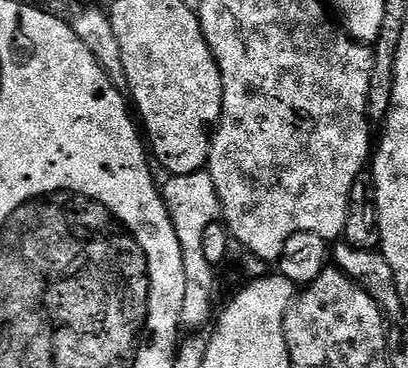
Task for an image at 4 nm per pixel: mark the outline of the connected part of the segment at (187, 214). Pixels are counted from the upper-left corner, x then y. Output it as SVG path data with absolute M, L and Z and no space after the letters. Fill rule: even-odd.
M209 170L170 176L167 184L161 185L162 201L166 204L180 242L180 254L184 262L184 306L180 306L180 325L186 328L202 328L211 323L214 308L215 265L208 262L204 254L204 230L219 223L222 215L220 198L216 194L216 182L212 182ZM211 315L211 316L210 316ZM210 320L210 321L209 321Z

